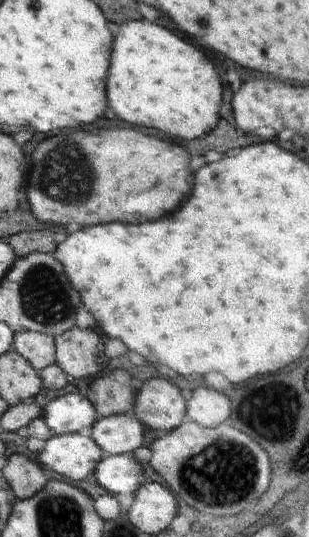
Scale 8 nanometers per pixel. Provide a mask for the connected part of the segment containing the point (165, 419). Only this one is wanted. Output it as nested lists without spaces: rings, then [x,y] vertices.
[[[150,378],[137,390],[133,415],[147,429],[163,434],[186,419],[187,401],[175,384],[165,378]]]

